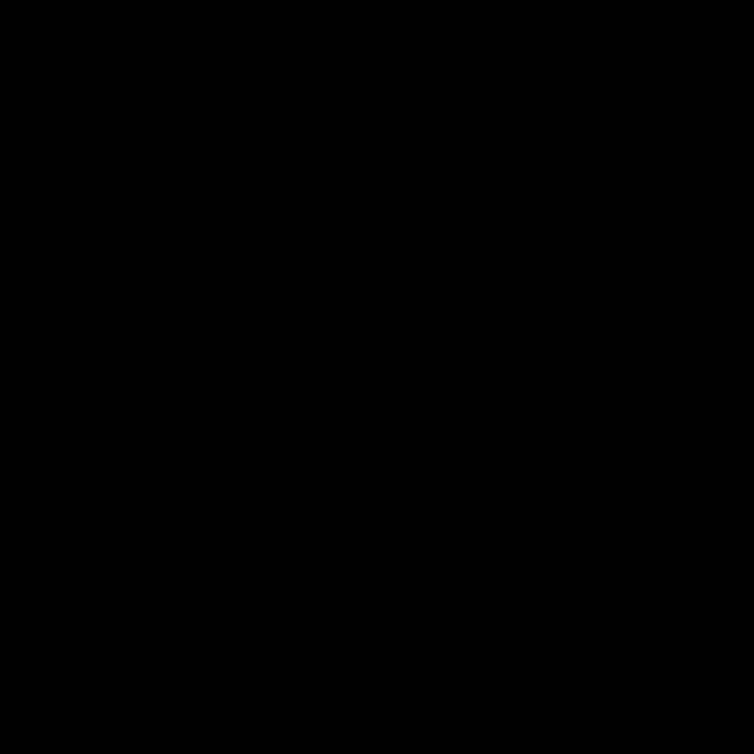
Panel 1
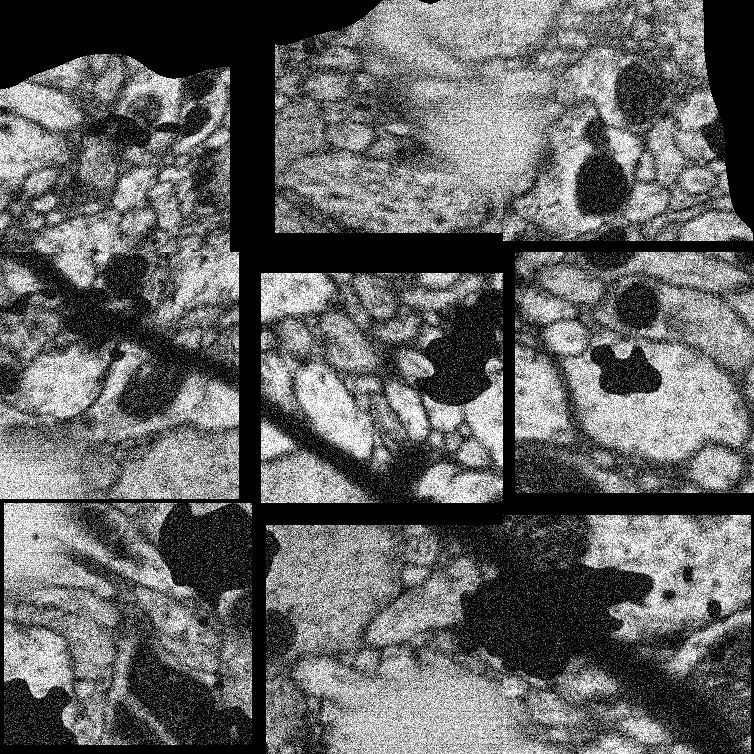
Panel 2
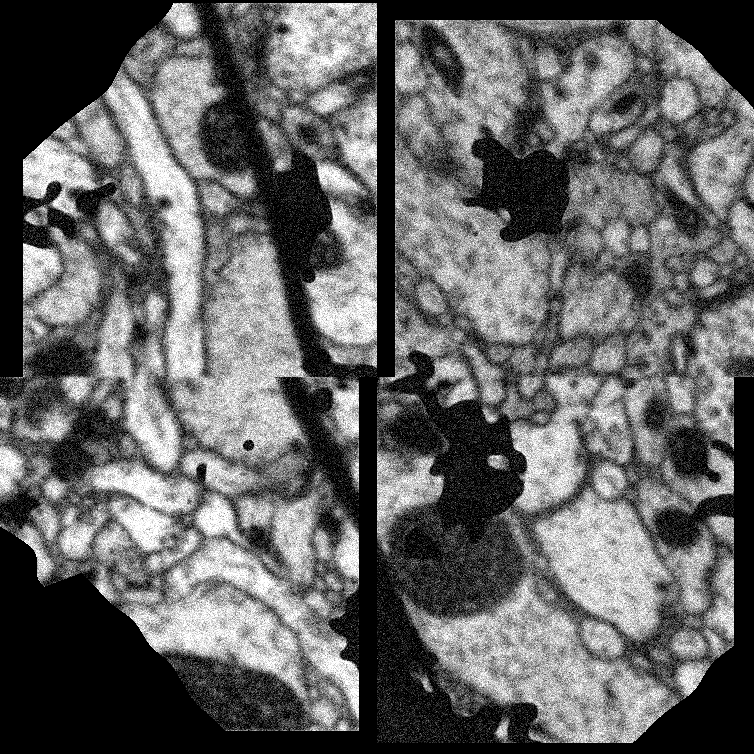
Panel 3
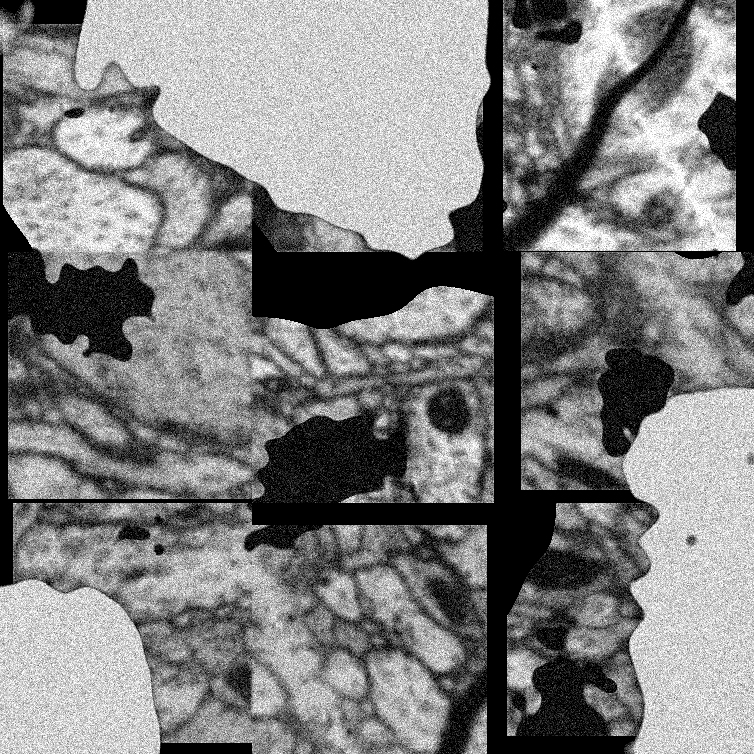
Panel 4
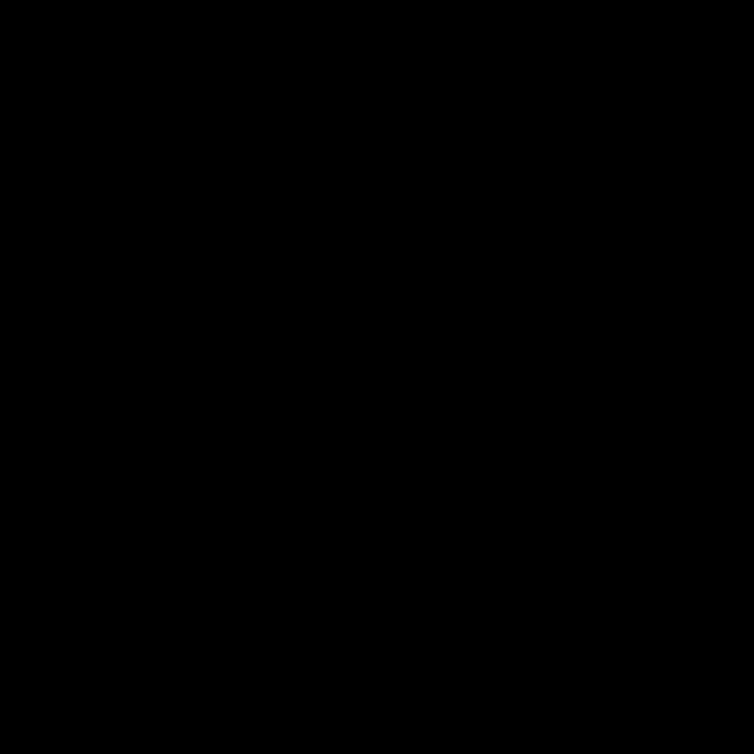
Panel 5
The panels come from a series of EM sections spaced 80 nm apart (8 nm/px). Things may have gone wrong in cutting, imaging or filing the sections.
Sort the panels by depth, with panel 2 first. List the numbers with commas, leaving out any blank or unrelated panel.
2, 3, 4

